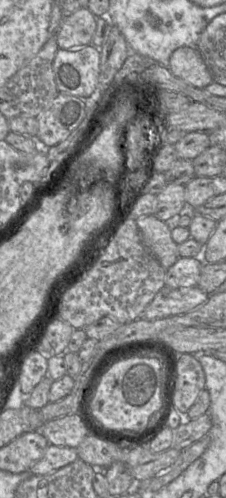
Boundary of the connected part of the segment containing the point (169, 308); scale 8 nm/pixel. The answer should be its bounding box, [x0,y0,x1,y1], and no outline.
[141,285,209,320]

